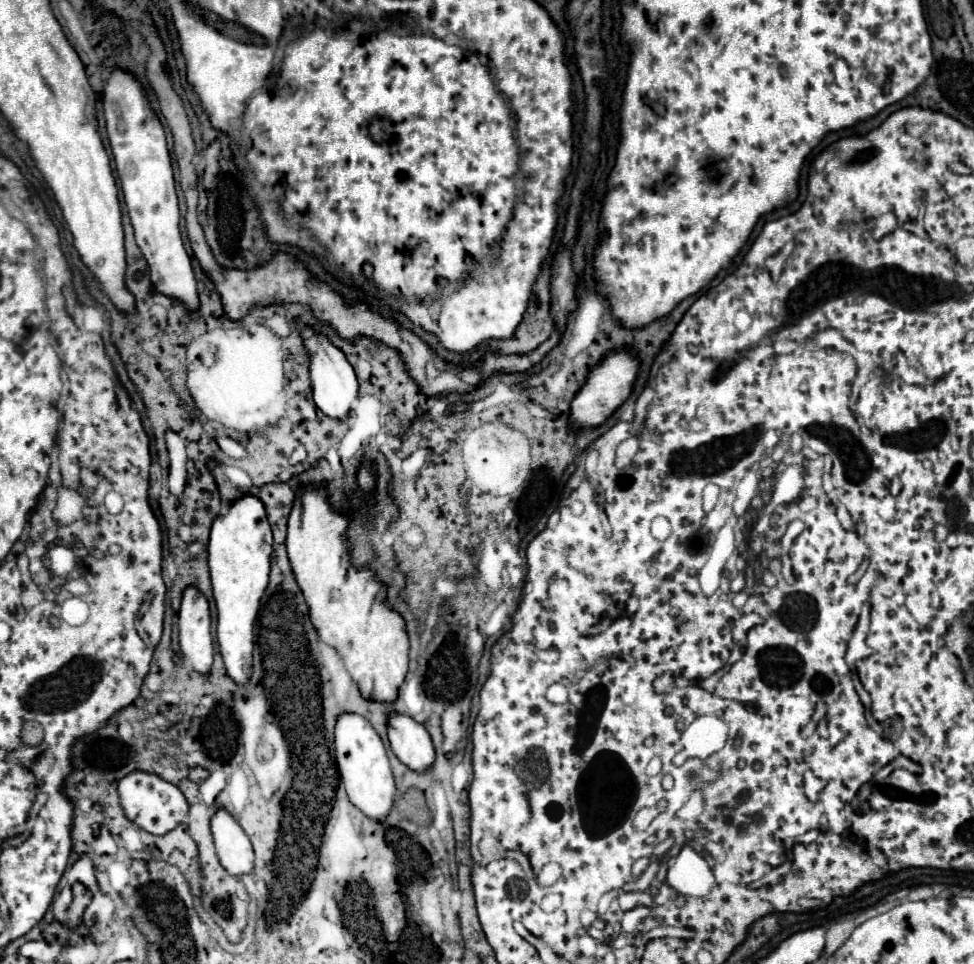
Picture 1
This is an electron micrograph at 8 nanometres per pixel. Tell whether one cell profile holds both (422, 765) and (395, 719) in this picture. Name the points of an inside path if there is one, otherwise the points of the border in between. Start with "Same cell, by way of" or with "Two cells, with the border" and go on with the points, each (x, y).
Same cell, by way of (412, 741)

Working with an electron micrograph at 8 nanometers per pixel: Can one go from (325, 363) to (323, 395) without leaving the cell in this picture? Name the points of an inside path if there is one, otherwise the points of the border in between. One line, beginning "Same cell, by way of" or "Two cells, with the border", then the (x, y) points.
Same cell, by way of (328, 380)

